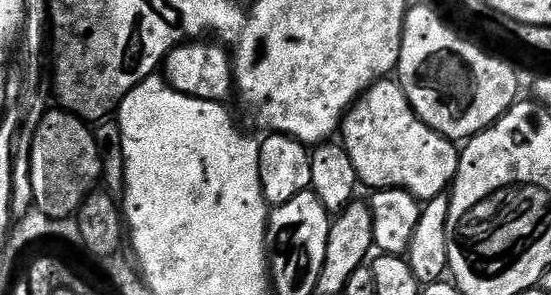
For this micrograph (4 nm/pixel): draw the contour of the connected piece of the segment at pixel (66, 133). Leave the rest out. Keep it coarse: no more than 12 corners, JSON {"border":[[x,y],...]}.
{"border":[[49,109],[30,180],[43,217],[68,218],[101,181],[102,151],[75,114]]}

